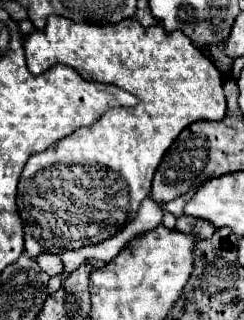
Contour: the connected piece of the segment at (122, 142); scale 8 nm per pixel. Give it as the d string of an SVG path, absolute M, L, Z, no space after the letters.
M53 16L49 18L45 30L33 30L29 36L23 38L23 50L27 58L27 68L33 76L61 62L75 68L85 80L115 84L121 90L127 90L139 98L139 104L135 108L113 108L103 114L95 124L75 130L45 152L33 154L27 160L19 178L17 208L23 222L25 252L31 258L55 250L79 250L83 246L99 244L107 238L113 238L129 224L129 220L137 216L141 200L149 196L151 178L161 162L161 156L181 134L181 130L201 118L207 118L211 122L221 120L227 112L223 76L201 50L191 46L189 38L185 38L181 30L165 34L163 26L157 24L143 28L135 18L127 18L113 26L93 26L77 24L63 16Z

